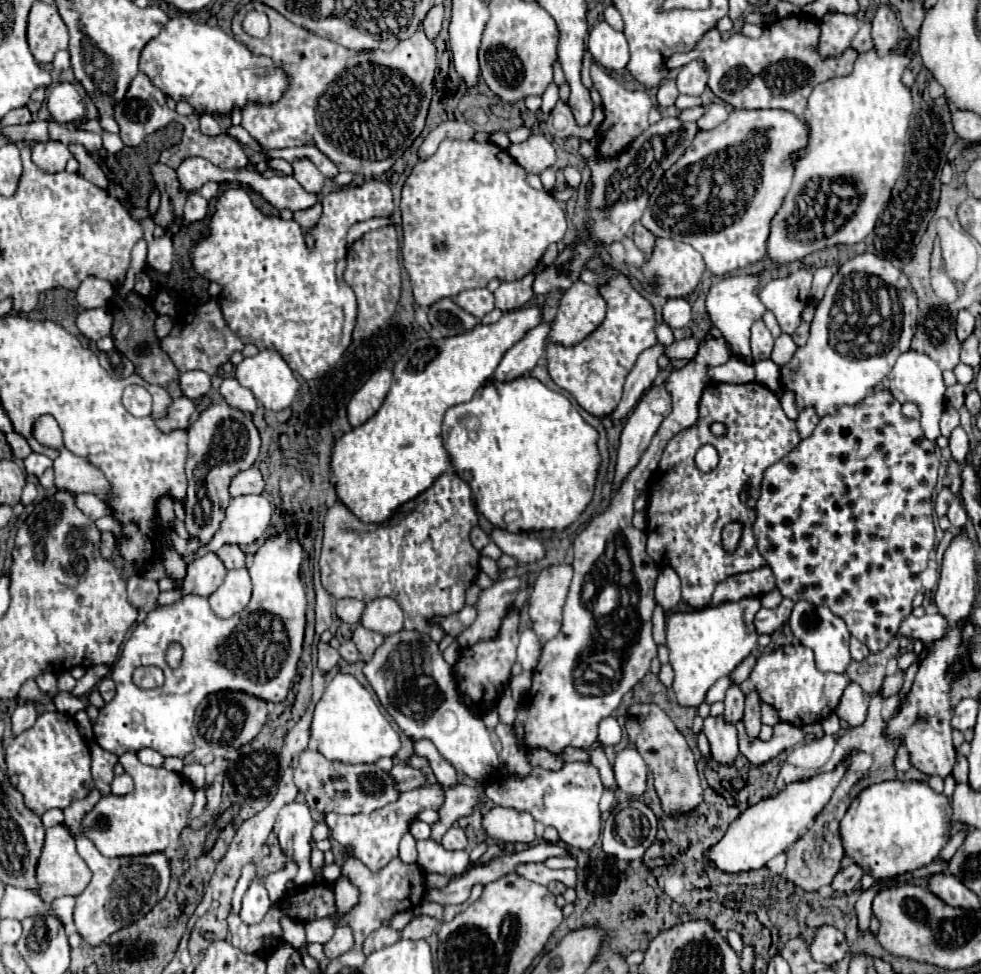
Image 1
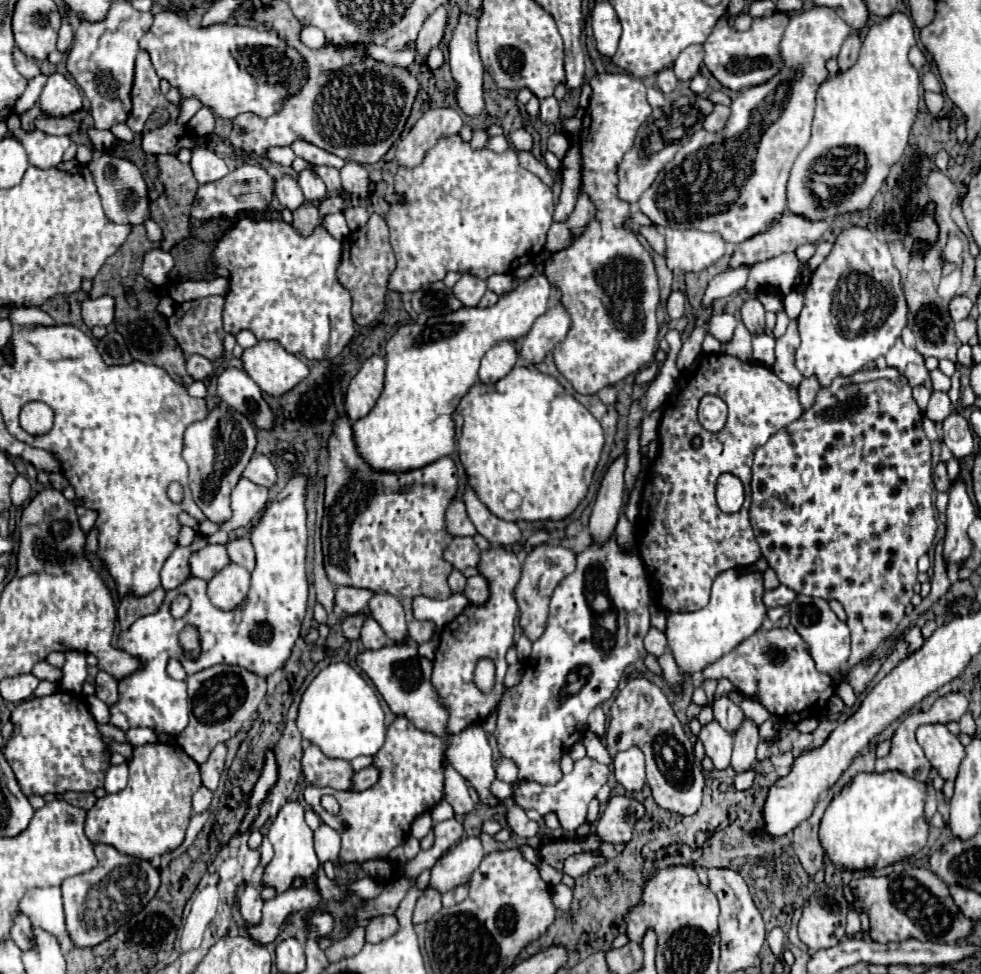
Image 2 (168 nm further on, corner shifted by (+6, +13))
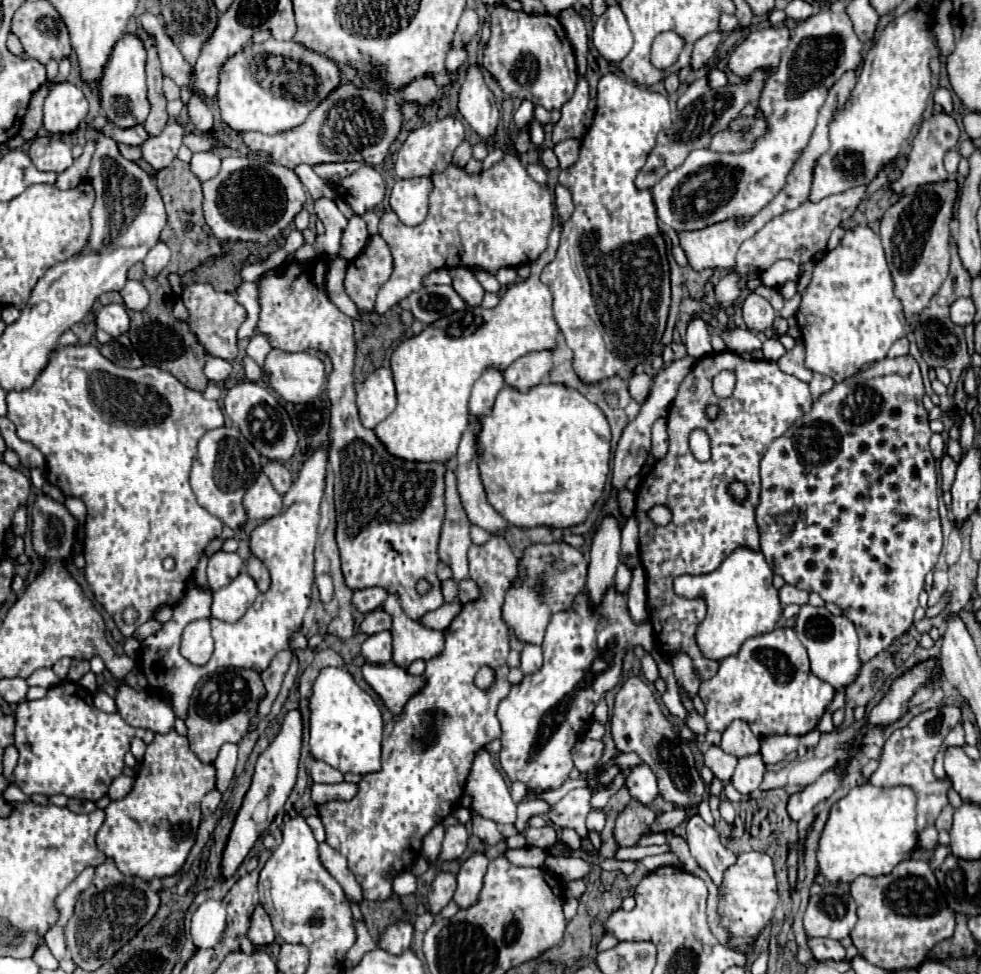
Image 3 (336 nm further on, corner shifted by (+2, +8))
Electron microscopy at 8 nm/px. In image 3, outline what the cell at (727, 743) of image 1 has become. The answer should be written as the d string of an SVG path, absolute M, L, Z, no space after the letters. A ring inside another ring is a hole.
M710 745L708 751L704 753L704 765L714 773L714 777L718 777L722 783L730 781L734 769L736 769L738 759L734 755L724 753L720 747Z

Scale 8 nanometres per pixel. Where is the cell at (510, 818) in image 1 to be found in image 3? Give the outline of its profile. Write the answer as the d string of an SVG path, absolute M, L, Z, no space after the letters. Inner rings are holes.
M546 825L542 829L532 829L528 827L524 833L526 841L530 847L540 847L540 849L552 849L558 843L558 835L552 825Z

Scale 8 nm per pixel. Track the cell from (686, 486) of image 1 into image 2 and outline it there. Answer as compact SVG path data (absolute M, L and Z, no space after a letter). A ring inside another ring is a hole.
M700 354L690 368L680 372L662 408L660 454L646 472L642 508L634 522L638 554L648 566L648 578L658 592L660 608L682 612L704 608L710 586L720 572L754 564L760 558L749 520L752 458L758 446L800 416L796 390L762 364L742 362L728 354ZM706 394L722 398L728 406L728 422L720 432L708 432L696 422L698 404ZM696 436L702 440L698 448L692 446ZM724 472L734 474L744 484L744 506L736 514L724 514L716 504L716 482Z

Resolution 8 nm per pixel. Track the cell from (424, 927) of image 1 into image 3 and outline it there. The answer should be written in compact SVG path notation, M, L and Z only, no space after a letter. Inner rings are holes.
M438 873L432 883L432 889L428 893L430 911L434 915L438 915L440 909L452 901L454 891L456 891L456 875L454 873Z

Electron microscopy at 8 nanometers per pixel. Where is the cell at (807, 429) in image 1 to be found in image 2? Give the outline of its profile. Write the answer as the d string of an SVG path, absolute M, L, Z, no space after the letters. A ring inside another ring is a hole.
M804 378L802 380L802 384L798 386L798 398L800 398L800 406L804 410L808 410L814 404L818 390L820 390L820 384L816 378Z

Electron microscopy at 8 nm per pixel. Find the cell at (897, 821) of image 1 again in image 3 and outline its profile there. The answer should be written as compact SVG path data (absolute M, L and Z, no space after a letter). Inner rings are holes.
M862 783L836 801L820 837L818 867L830 881L854 881L860 875L888 875L900 861L910 859L918 845L916 795L910 787L874 787Z

